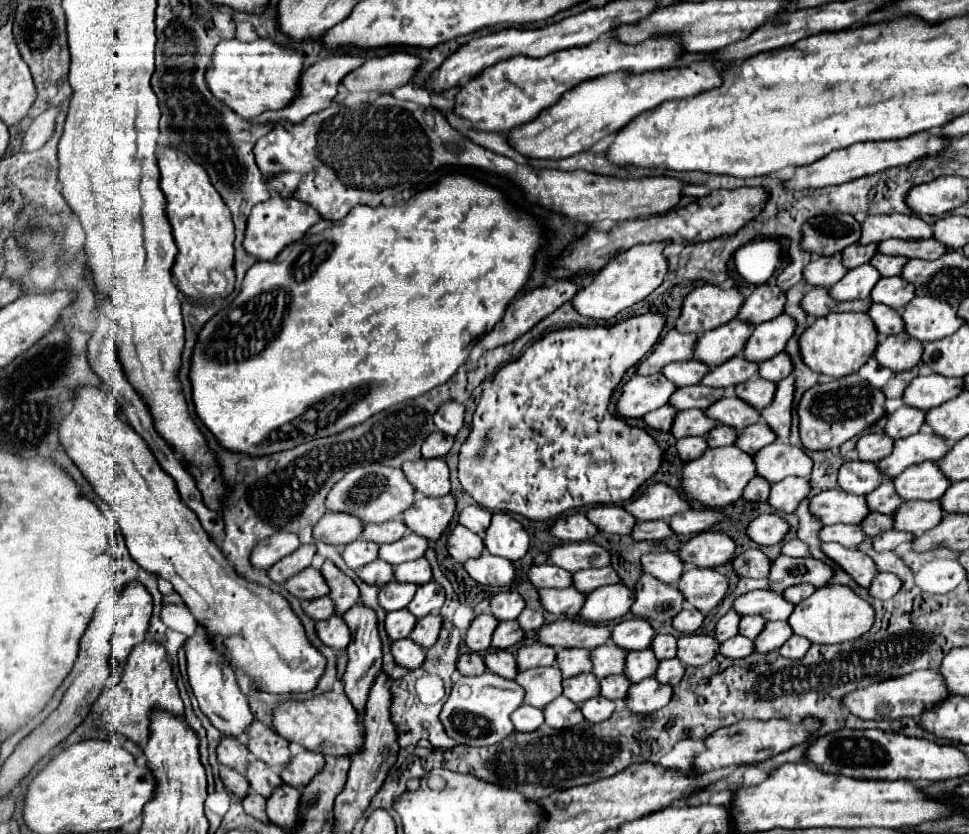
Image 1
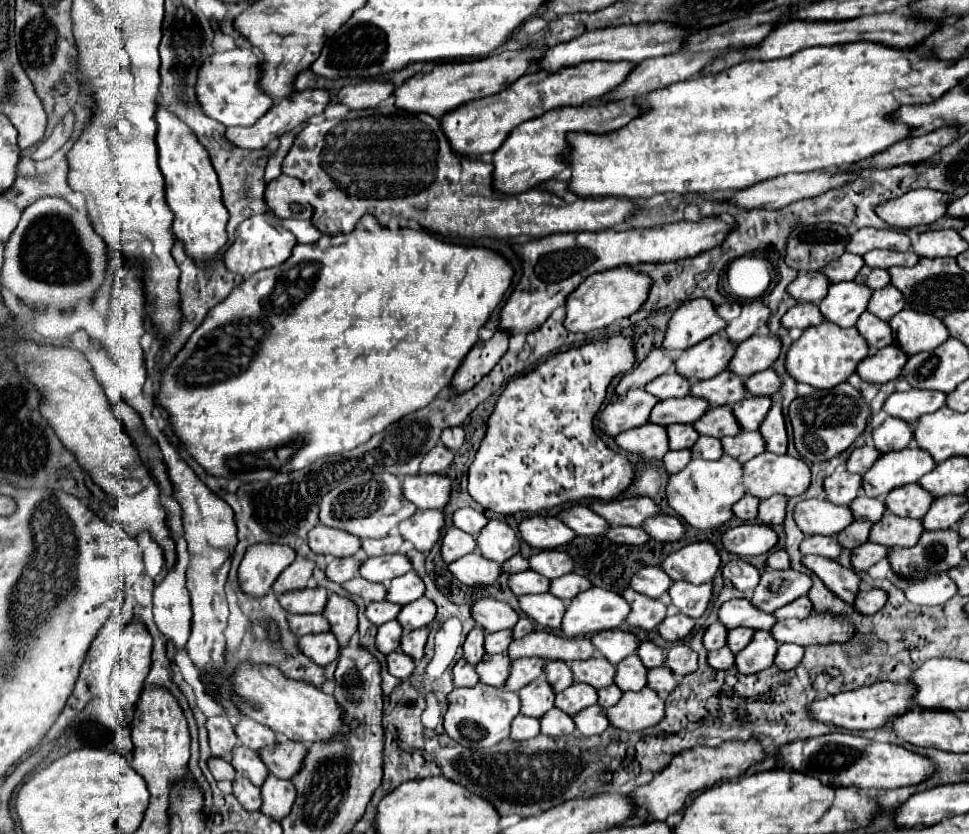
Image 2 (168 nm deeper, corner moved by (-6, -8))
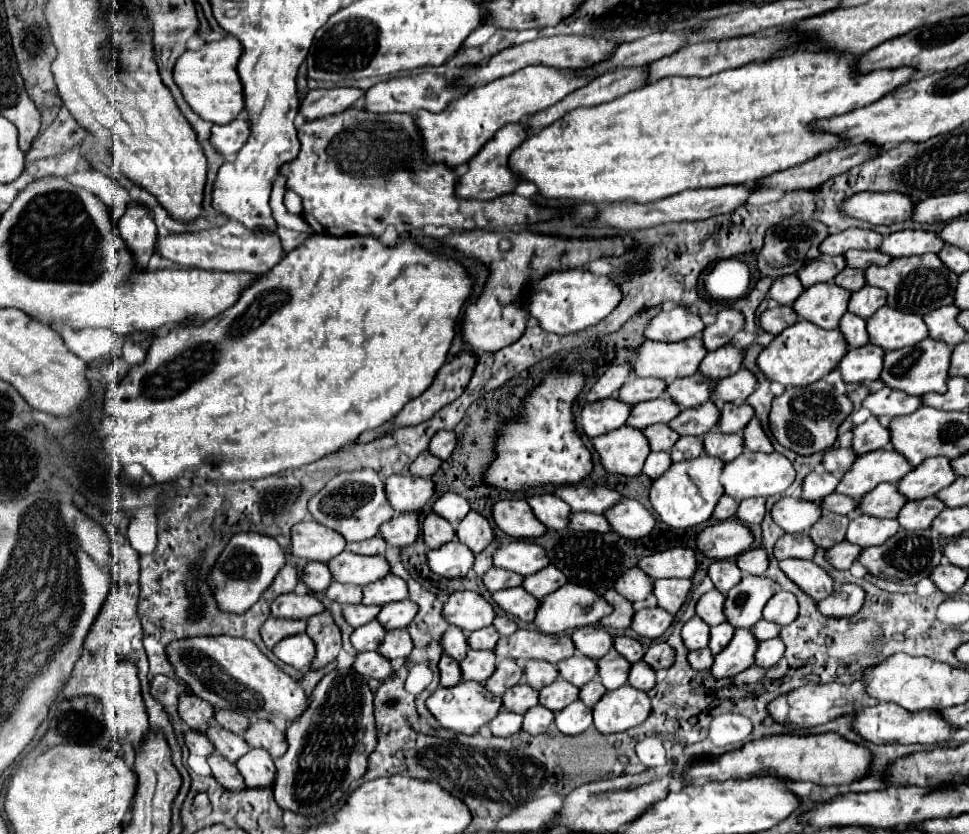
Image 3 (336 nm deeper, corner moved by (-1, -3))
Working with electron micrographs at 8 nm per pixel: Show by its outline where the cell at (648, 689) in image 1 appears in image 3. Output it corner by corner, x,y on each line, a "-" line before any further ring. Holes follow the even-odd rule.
624,685
620,689
606,691
604,699
592,707
594,727
600,733
620,733
644,723
650,709
650,699
644,691

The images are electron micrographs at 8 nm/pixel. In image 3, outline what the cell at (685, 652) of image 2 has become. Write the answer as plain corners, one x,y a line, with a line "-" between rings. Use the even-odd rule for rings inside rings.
654,643
646,649
644,657
642,657
644,663
648,663
654,671
658,669
668,669
672,663
674,663
674,651
668,643

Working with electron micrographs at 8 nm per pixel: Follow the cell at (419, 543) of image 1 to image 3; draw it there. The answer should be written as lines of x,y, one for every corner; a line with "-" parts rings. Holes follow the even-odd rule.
342,551
326,565
334,581
358,587
366,587
368,583
374,583
376,579
388,575
388,563
380,555
364,557
364,555
352,555
350,551

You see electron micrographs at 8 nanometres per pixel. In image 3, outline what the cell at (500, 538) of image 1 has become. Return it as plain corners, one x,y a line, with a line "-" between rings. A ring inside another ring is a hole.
470,511
456,527
456,537
460,543
464,543
470,551
478,553
482,551
492,539
494,539
494,531
488,523
486,517
482,517
476,511

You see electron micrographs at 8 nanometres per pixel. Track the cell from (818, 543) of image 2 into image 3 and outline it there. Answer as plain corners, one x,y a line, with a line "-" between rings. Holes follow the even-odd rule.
806,533
782,535
774,545
774,557
778,561
782,561
782,559
812,559
814,551
816,551
816,545
812,545
812,539
808,539

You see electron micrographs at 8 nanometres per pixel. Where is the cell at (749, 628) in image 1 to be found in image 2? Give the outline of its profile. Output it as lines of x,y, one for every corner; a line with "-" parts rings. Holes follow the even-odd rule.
733,628
733,630
729,630
727,646
737,654
737,652
741,652
745,648
745,644
751,642
753,634
755,634
755,630
751,630
751,628

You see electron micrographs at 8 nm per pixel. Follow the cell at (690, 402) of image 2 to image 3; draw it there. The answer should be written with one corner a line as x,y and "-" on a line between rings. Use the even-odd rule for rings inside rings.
658,397
654,401
636,403
630,411
626,425
634,429
644,429
654,423
668,423
678,413
680,413
680,407
676,407
676,403
672,403
668,397

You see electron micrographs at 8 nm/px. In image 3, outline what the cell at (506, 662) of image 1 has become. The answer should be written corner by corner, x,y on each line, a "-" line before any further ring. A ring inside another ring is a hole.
468,651
466,657
460,661
460,671
464,681
480,681
488,679
496,667
496,657
492,651

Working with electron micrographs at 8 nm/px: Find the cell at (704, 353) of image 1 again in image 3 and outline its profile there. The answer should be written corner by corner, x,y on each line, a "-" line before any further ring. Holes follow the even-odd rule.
700,337
680,343
644,341
630,359
630,367
634,377
658,377
672,381
696,373
700,359
704,359
706,353
708,351
704,351

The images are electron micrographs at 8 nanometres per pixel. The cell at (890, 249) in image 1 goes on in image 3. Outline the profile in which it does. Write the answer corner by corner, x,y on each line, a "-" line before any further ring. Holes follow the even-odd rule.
850,249
844,253
844,261
846,261
846,267
852,267
852,269
866,269
870,265
888,265
890,263
890,255
880,255
878,251
856,251
856,249

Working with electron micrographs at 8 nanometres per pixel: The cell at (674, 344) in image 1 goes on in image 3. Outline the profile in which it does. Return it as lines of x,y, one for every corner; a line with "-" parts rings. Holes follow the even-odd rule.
620,365
620,367
610,367
606,369
606,373
592,385
592,389
586,393
586,401
602,401
612,397
622,385
624,381
630,377
628,365

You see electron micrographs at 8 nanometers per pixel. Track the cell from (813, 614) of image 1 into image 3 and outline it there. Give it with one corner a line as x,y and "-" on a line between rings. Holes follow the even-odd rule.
760,619
760,623
756,623
750,631
752,631
752,635
754,635
758,641
766,641
766,639
772,639
772,637
778,635
780,625
772,625
772,623
768,623
766,619

